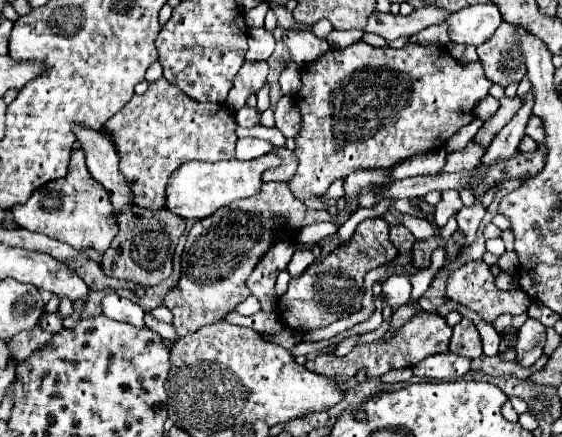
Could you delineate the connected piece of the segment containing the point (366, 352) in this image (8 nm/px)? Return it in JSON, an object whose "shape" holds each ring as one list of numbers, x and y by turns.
{"shape":[[420,313,410,317,388,341,386,339,378,339,374,343,362,343,356,345,348,355,338,357,336,353,322,353,316,359,316,369,320,375,324,377,332,377,332,379,340,379,342,383,350,381,356,377,356,373,360,369,366,371,368,377,380,377,390,369,406,369,406,367,414,367,418,365,422,359,430,357,430,355,438,355,438,353,446,353,448,351,448,341,450,341,452,329,446,325,444,317,434,315,434,313]]}

